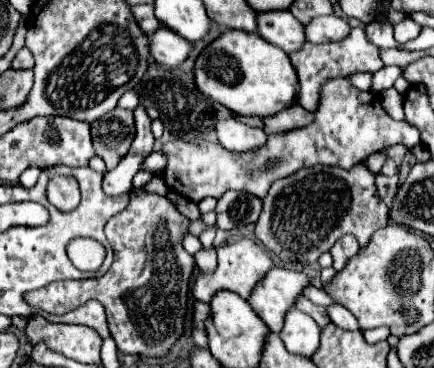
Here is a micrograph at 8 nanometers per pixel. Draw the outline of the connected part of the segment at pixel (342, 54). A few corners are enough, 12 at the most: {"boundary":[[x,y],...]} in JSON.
{"boundary":[[362,28],[340,42],[306,42],[288,56],[298,104],[316,108],[320,84],[384,66]]}

